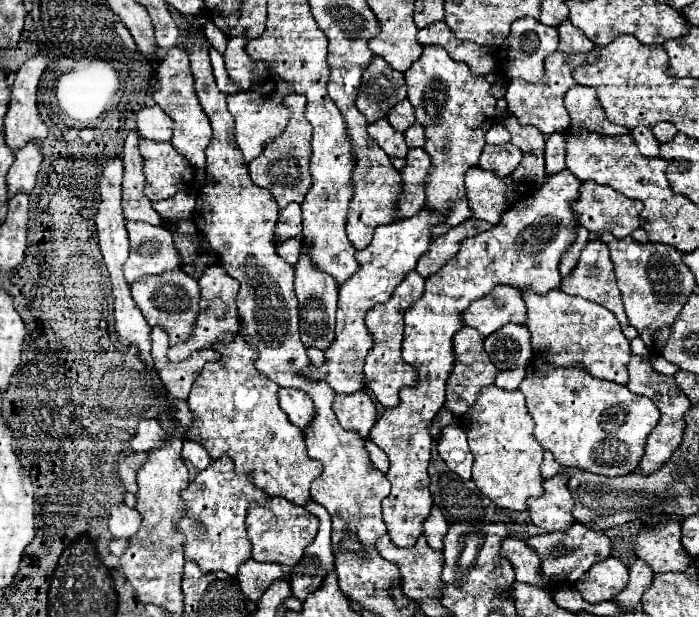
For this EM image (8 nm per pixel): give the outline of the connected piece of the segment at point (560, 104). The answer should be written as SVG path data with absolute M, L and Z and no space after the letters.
M596 45L590 53L580 53L572 55L572 59L564 59L562 53L552 53L544 61L544 79L540 83L526 83L524 79L510 79L508 91L506 91L506 101L508 101L508 113L518 119L520 125L534 125L540 129L544 137L556 133L556 131L566 131L570 127L570 117L564 107L564 95L570 87L576 85L572 79L572 69L576 69L580 63L594 61L598 57L600 47Z

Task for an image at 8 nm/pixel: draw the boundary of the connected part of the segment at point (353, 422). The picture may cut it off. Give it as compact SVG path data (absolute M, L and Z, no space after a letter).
M356 391L352 395L336 395L332 403L338 423L346 431L356 431L362 439L368 439L372 425L376 423L376 405L366 391Z

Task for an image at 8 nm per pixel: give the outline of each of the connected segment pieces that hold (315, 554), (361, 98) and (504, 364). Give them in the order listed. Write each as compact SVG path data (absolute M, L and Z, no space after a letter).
M310 501L304 507L318 515L320 529L312 545L304 549L304 557L300 559L300 563L296 563L290 575L292 595L300 601L304 601L312 591L316 591L324 583L324 577L328 575L328 571L334 571L334 553L332 553L332 541L330 541L330 533L332 533L330 515L316 501Z
M374 57L362 73L362 85L356 95L358 111L374 123L386 117L388 109L406 97L404 75L394 71L384 59Z
M510 323L484 339L484 351L498 369L526 367L532 359L532 345L526 325Z

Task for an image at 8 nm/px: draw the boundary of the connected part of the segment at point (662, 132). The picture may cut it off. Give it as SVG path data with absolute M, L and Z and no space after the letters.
M658 123L658 125L652 127L652 135L656 137L658 143L668 143L668 141L672 141L676 133L678 133L678 131L676 131L676 127L674 127L672 123Z

